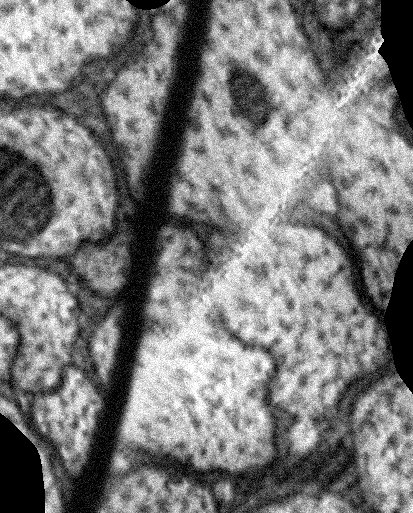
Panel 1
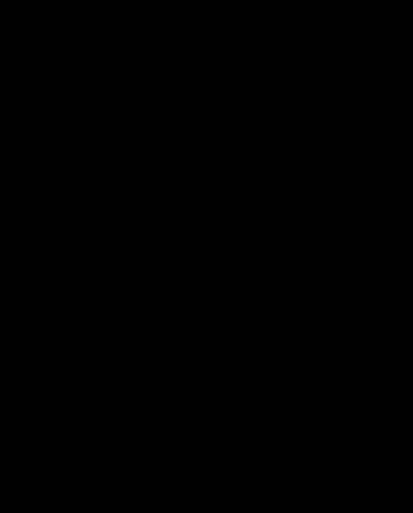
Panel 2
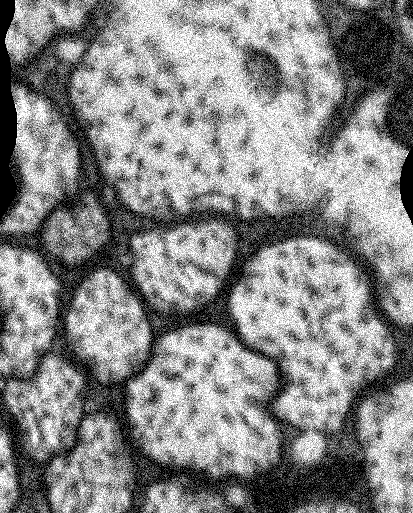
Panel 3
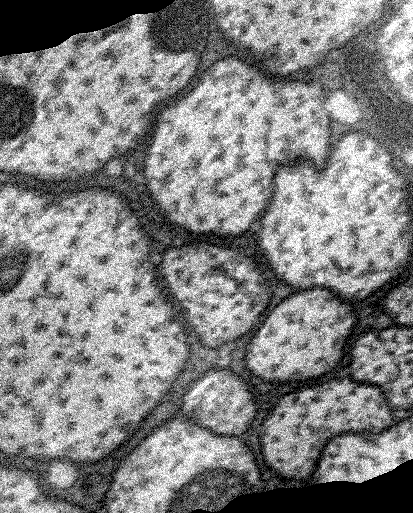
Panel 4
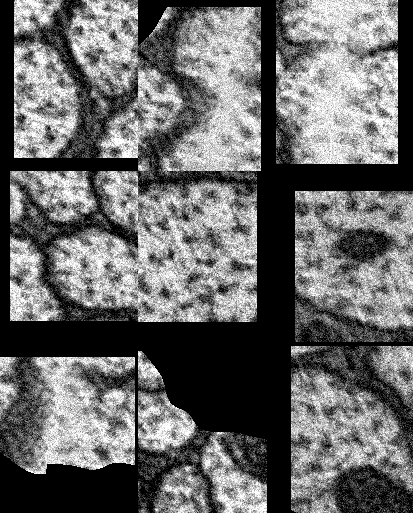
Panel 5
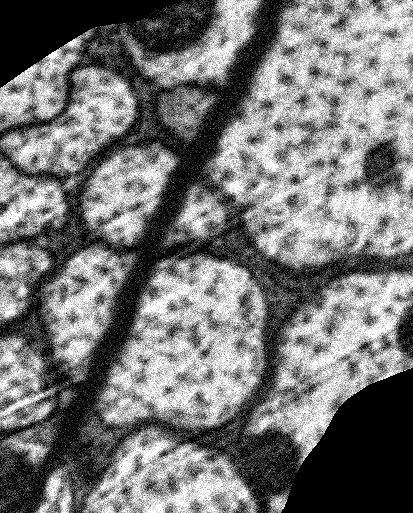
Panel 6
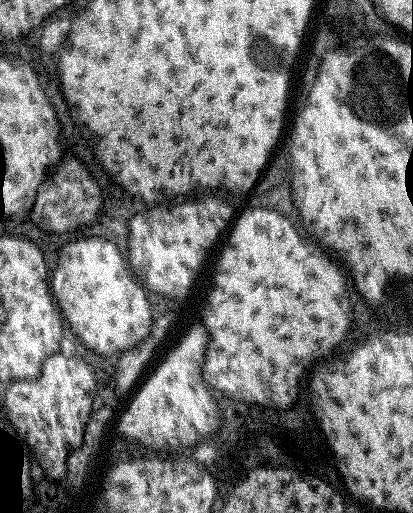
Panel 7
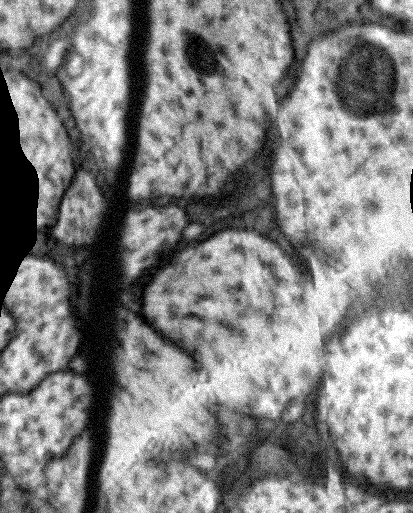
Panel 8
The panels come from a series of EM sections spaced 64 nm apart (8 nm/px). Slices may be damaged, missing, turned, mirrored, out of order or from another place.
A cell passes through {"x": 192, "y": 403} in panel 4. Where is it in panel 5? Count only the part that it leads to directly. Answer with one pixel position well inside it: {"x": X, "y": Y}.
{"x": 180, "y": 505}

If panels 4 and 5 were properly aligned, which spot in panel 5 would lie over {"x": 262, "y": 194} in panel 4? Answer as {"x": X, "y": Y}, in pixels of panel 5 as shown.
{"x": 384, "y": 56}

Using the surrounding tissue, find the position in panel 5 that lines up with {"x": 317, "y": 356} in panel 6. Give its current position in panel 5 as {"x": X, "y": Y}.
{"x": 309, "y": 405}

